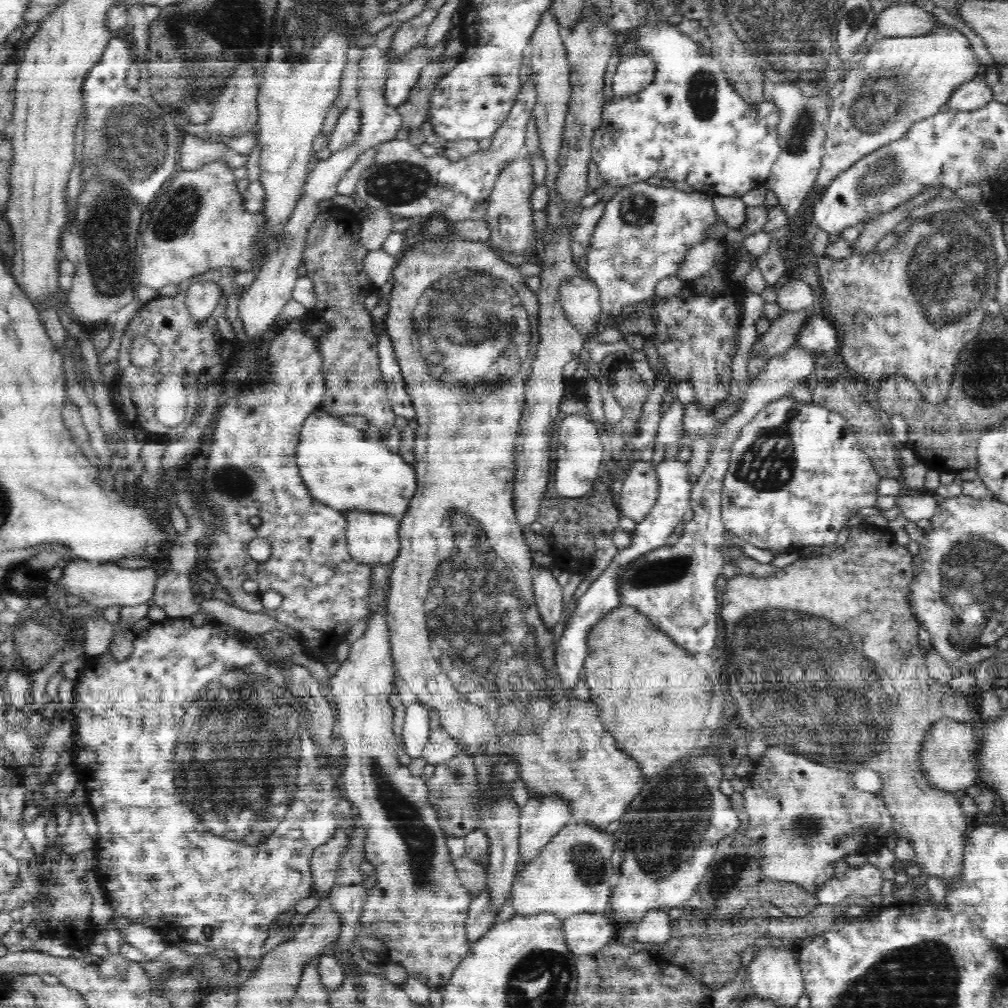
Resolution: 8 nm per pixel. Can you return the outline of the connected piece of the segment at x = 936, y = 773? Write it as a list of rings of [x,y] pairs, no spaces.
[[[942,719],[932,726],[932,730],[928,730],[928,736],[920,748],[920,763],[928,785],[955,793],[977,782],[978,753],[976,752],[980,744],[978,734],[982,734],[982,729],[978,728],[974,721],[970,723]]]

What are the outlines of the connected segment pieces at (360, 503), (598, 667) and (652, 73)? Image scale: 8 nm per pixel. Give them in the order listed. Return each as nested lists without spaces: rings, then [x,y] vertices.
[[[320,408],[308,415],[295,454],[304,485],[316,500],[341,512],[359,510],[401,518],[416,494],[415,467],[391,452],[382,440],[370,440],[363,433]]]
[[[620,605],[616,608],[610,609],[588,634],[587,638],[588,652],[586,660],[583,664],[582,677],[590,688],[591,701],[598,710],[600,720],[604,723],[604,726],[612,733],[615,738],[615,745],[621,750],[626,752],[626,755],[630,755],[632,759],[636,759],[638,765],[640,765],[640,771],[644,773],[644,776],[654,776],[658,772],[664,771],[664,768],[668,768],[675,764],[680,758],[692,754],[694,748],[698,748],[698,736],[706,730],[706,720],[710,718],[717,718],[714,714],[718,713],[718,706],[712,701],[714,698],[713,686],[714,684],[710,680],[710,676],[706,671],[698,665],[696,656],[690,654],[686,649],[676,645],[672,639],[670,639],[664,632],[661,632],[649,623],[649,619],[645,618],[638,609],[632,606]]]
[[[635,53],[621,60],[612,82],[616,96],[632,96],[643,92],[656,77],[656,61],[648,53]]]

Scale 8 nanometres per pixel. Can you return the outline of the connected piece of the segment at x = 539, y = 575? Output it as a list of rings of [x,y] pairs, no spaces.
[[[531,569],[533,592],[540,619],[550,632],[563,616],[563,588],[549,570]]]

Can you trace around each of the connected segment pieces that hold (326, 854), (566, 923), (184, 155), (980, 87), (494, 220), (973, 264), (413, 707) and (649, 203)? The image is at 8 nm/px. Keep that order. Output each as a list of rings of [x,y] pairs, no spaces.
[[[348,827],[336,829],[330,842],[318,845],[311,858],[313,896],[328,897],[334,886],[343,850],[350,844]]]
[[[604,913],[573,914],[563,921],[564,941],[576,956],[594,955],[618,937],[618,927]]]
[[[190,134],[183,135],[180,148],[179,168],[182,171],[196,170],[212,161],[224,161],[232,170],[246,166],[249,155],[242,156],[219,142],[207,142]]]
[[[977,77],[971,82],[960,85],[950,96],[946,108],[956,112],[971,112],[993,101],[992,88],[983,80],[983,77]]]
[[[527,154],[516,158],[512,162],[508,162],[504,170],[500,170],[489,198],[490,204],[488,204],[487,214],[484,217],[489,223],[488,227],[490,227],[490,239],[488,242],[491,242],[503,252],[518,255],[534,252],[539,240],[534,232],[534,211],[530,205],[532,192],[534,192],[536,186],[529,158],[530,156]]]
[[[956,216],[952,222],[930,218],[901,233],[896,244],[881,254],[872,250],[842,259],[823,255],[814,265],[824,293],[817,312],[844,332],[840,347],[844,364],[872,388],[891,374],[902,375],[912,380],[928,404],[944,402],[963,348],[976,338],[983,320],[993,312],[999,274],[994,269],[996,251],[988,231],[971,216]]]
[[[413,702],[406,706],[401,746],[412,759],[423,756],[425,744],[431,733],[429,722],[428,708],[422,703]]]
[[[645,181],[618,188],[616,194],[606,202],[603,216],[589,239],[587,248],[587,266],[584,272],[595,281],[599,288],[600,306],[603,313],[621,316],[622,308],[655,296],[654,289],[660,280],[668,280],[668,276],[677,276],[677,268],[681,265],[687,250],[695,244],[712,241],[716,244],[725,242],[724,238],[707,238],[706,229],[717,222],[716,209],[712,205],[712,197],[696,191],[684,192],[675,187],[650,185]]]

